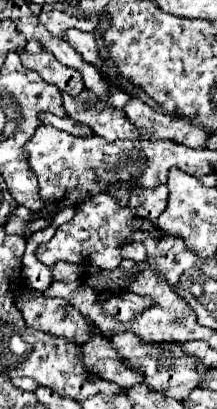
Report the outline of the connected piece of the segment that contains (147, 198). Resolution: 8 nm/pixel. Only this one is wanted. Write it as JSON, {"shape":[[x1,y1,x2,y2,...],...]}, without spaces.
{"shape":[[160,185,154,189,148,189,146,193,138,193,136,197,130,199,128,207,134,215,146,217,150,221,156,221,158,215,164,211,166,207,166,199,168,199,168,187]]}

